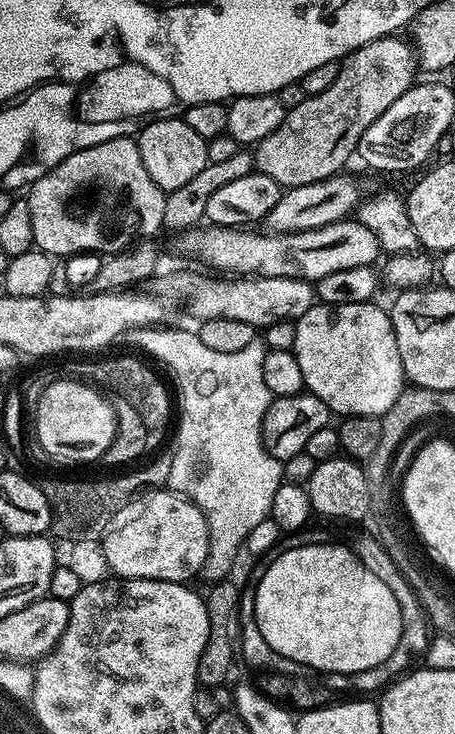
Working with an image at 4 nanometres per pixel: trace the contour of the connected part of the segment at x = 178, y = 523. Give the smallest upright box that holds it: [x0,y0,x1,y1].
[98,490,208,581]

